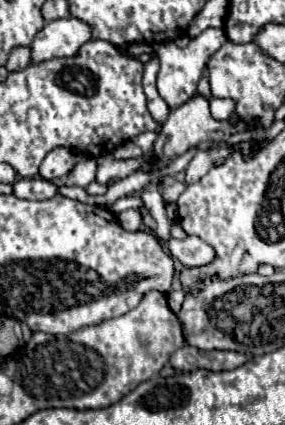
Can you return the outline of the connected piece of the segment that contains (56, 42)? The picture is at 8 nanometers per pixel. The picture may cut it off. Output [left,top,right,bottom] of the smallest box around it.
[31,17,93,61]

